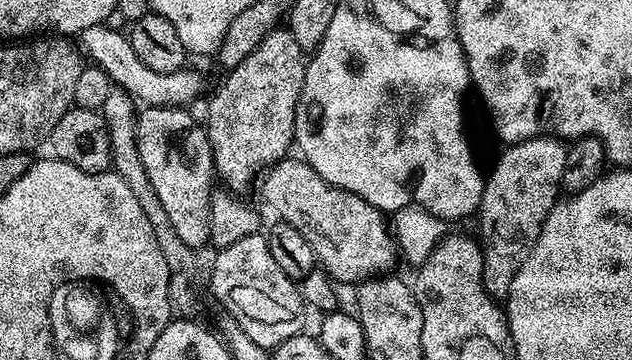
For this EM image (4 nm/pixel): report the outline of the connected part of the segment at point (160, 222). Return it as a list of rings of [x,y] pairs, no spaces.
[[[111,92],[108,99],[101,108],[101,114],[109,128],[110,147],[112,148],[111,165],[113,171],[128,184],[132,189],[132,194],[140,203],[148,222],[152,225],[153,235],[160,247],[160,252],[164,255],[170,268],[169,296],[171,305],[184,316],[193,315],[193,311],[198,306],[198,298],[194,288],[194,264],[196,262],[196,252],[190,246],[184,244],[184,240],[176,234],[176,228],[169,222],[165,209],[157,199],[156,192],[153,191],[152,182],[148,179],[148,174],[144,170],[143,161],[140,160],[135,128],[137,126],[136,104],[129,94],[125,92]]]

